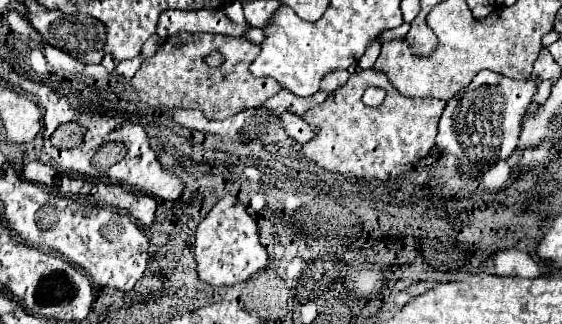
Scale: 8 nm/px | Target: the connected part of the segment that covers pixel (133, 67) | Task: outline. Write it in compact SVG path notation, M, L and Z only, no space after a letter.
M138 54L136 58L128 58L128 60L120 60L118 64L116 64L116 72L120 74L120 76L124 76L124 78L132 78L136 72L138 72L138 68L142 66L142 54Z

